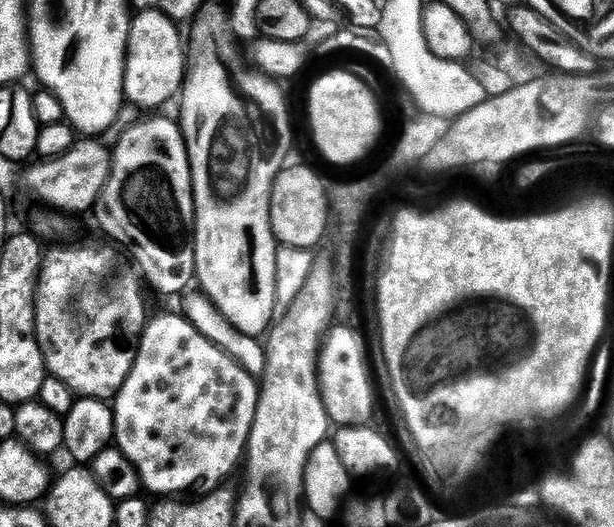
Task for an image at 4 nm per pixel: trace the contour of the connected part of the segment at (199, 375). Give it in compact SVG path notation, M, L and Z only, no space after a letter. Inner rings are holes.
M179 343L179 349L175 349L175 351L163 351L163 349L157 349L157 351L153 351L153 353L147 353L145 355L145 347L139 347L139 350L135 352L135 364L133 365L133 369L129 373L129 377L125 381L125 385L122 389L119 390L118 395L115 396L113 400L113 410L115 413L115 438L113 440L114 446L118 448L118 450L122 451L123 456L128 459L130 463L134 463L136 467L139 469L139 482L142 484L144 488L147 487L152 491L153 494L159 495L155 497L175 497L178 491L187 491L190 487L195 487L200 483L201 486L207 487L203 489L215 489L220 485L226 484L228 482L227 478L230 477L231 474L235 471L235 466L242 464L245 459L245 452L248 449L248 439L251 433L250 425L245 425L245 423L249 424L249 409L237 409L237 413L233 413L233 417L229 415L231 413L231 409L207 409L207 407L213 407L213 401L211 401L211 391L207 391L209 387L209 381L211 381L211 375L209 375L209 371L213 369L217 369L217 373L219 373L219 369L225 365L225 369L227 369L227 365L229 365L230 357L227 355L225 357L215 357L215 359L219 359L219 361L213 361L213 353L185 353L185 347L181 349L181 345L185 345L185 343Z

